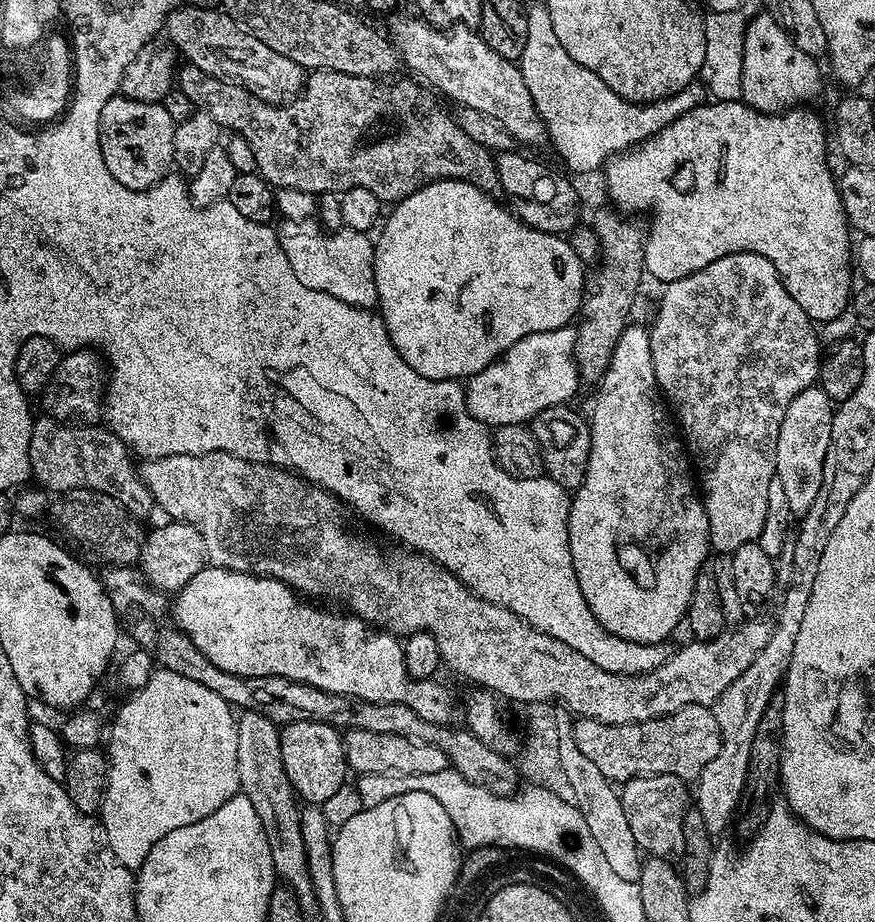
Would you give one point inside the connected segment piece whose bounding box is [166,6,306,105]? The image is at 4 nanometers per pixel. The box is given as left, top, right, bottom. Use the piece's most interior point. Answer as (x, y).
(212, 42)

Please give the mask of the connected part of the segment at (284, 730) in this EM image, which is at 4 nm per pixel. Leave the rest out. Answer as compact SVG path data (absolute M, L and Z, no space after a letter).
M294 722L280 728L282 766L292 783L292 790L305 805L323 806L349 779L350 769L344 753L341 729L322 722Z

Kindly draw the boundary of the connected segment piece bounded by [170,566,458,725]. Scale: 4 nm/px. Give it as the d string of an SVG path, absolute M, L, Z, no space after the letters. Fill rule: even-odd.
M205 566L198 574L194 574L194 578L190 578L190 582L186 582L186 586L175 593L174 603L170 608L170 615L177 628L181 628L188 637L190 642L194 642L194 646L198 646L198 650L202 654L206 654L206 658L210 658L210 662L214 662L214 666L218 666L220 670L226 670L230 674L238 674L239 676L281 676L282 678L290 678L294 682L309 684L318 690L326 690L330 694L342 694L350 698L358 698L366 702L384 702L386 704L405 704L410 706L410 710L422 718L426 718L426 722L434 722L435 724L453 723L452 715L457 715L458 704L452 701L452 692L444 684L439 684L439 679L430 680L414 680L406 678L404 671L404 646L403 643L393 633L385 632L371 624L367 620L360 619L359 616L351 614L341 614L339 611L327 612L324 608L315 608L315 603L309 602L307 599L301 598L293 589L281 580L273 580L271 576L251 576L245 572L235 572L234 570L226 570L225 568L213 568Z

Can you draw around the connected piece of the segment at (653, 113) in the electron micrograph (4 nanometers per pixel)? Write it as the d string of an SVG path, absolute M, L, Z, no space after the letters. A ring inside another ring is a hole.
M543 6L529 7L528 29L526 30L526 50L522 50L518 67L522 78L526 82L526 90L530 90L530 98L534 98L534 106L538 114L544 119L547 139L552 140L558 155L564 159L564 164L572 172L592 172L603 169L613 156L636 147L651 136L657 136L670 122L680 117L681 109L674 108L675 97L662 98L652 104L635 104L610 90L598 74L586 70L586 66L578 66L566 50L562 50L562 42L558 42L554 34L554 26L550 26L550 14Z

